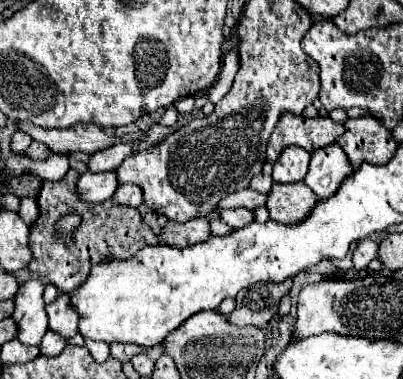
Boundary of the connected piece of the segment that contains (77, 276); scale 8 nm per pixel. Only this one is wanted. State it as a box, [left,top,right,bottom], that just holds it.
[28,169,158,293]

